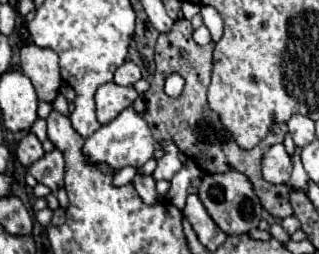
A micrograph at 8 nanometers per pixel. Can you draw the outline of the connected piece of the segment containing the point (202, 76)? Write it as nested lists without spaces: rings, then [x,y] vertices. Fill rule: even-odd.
[[[180,18],[174,22],[174,28],[168,34],[160,34],[160,38],[156,42],[156,54],[154,54],[156,72],[150,78],[148,92],[144,92],[136,98],[136,102],[134,102],[136,112],[148,122],[156,142],[162,142],[164,138],[172,138],[172,142],[176,142],[180,152],[186,154],[204,174],[218,174],[218,172],[228,172],[228,170],[238,170],[238,172],[246,174],[248,180],[252,182],[252,188],[254,188],[256,196],[260,198],[262,206],[272,216],[276,216],[276,218],[292,216],[294,210],[290,206],[288,188],[266,182],[260,172],[260,162],[262,162],[262,156],[268,152],[268,148],[278,142],[284,142],[284,136],[288,132],[286,124],[272,126],[268,138],[264,138],[264,142],[260,146],[256,146],[252,150],[240,150],[236,146],[236,142],[232,142],[232,136],[224,130],[224,126],[220,126],[216,114],[212,114],[212,110],[208,110],[208,102],[206,102],[208,68],[212,68],[214,42],[210,42],[206,46],[198,46],[192,40],[192,32],[194,32],[192,24],[184,18]],[[180,50],[184,50],[186,54],[180,54]],[[172,72],[178,72],[186,80],[186,88],[180,98],[168,98],[164,94],[164,78]]]

